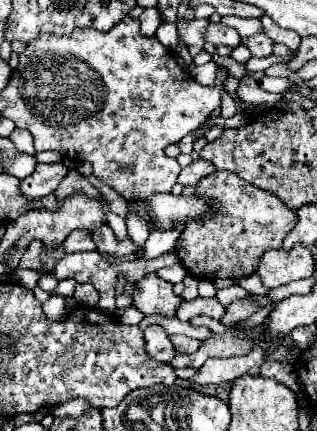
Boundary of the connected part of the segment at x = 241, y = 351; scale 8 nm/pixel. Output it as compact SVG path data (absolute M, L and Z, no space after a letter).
M227 329L225 335L213 335L213 339L203 341L201 349L185 355L185 357L175 357L173 361L169 361L169 365L173 369L179 367L195 367L199 369L209 357L231 357L231 355L245 355L251 351L253 347L253 339L251 337L237 337L235 329Z

